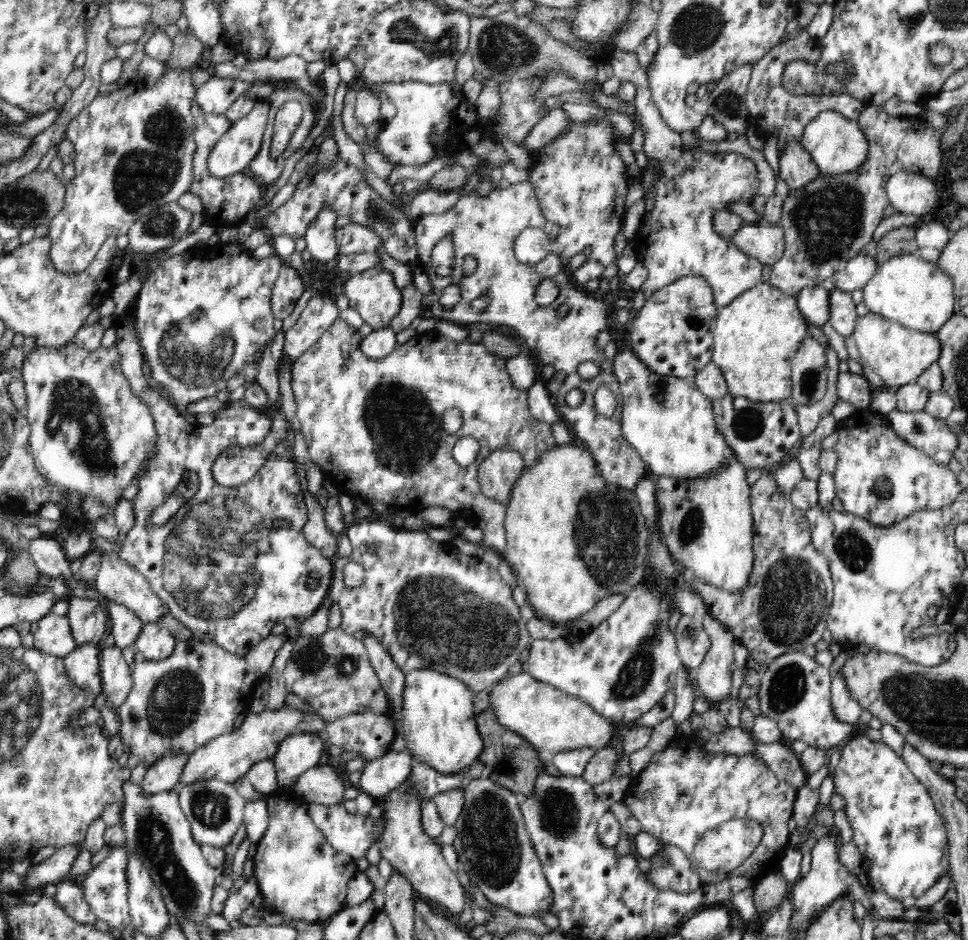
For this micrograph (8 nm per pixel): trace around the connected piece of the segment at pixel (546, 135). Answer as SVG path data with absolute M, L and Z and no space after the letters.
M561 107L553 108L535 125L530 134L524 138L522 147L531 150L532 153L536 149L544 148L548 142L560 138L562 134L569 131L569 120L564 109Z

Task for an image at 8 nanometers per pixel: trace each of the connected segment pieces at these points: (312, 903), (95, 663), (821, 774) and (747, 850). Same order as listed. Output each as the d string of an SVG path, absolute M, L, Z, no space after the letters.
M278 787L270 792L267 805L269 826L264 837L257 843L256 854L252 858L253 876L256 877L264 908L292 920L316 923L330 919L346 907L348 881L360 871L357 860L332 848L312 821L308 812L309 803L299 793Z
M82 644L64 656L64 666L69 680L80 689L90 691L96 698L101 694L99 645Z
M828 764L822 766L818 772L808 775L806 784L797 789L796 800L793 808L793 819L797 828L791 832L788 842L789 848L796 848L799 844L803 831L811 820L816 805L818 804L818 789L822 780L829 774Z
M733 819L720 824L720 827L706 832L696 843L693 864L699 864L704 870L713 873L730 874L752 855L752 850L759 847L763 834L764 828L756 820Z

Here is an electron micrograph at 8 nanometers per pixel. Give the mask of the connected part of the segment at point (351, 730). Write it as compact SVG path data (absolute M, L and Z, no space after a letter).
M361 712L328 723L325 732L328 745L356 752L366 762L381 758L391 750L398 734L398 725L393 715Z

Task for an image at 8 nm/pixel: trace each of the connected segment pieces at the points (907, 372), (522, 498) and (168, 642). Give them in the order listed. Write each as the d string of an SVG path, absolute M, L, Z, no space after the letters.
M873 313L857 318L852 335L862 362L866 362L887 386L896 388L916 383L917 376L937 362L943 347L938 336L932 332L918 332Z
M577 442L572 445L556 445L554 448L548 448L548 451L542 452L537 457L535 465L525 467L520 478L516 480L517 484L514 485L508 504L505 504L504 534L506 535L506 548L500 556L512 567L516 578L518 578L517 582L524 584L527 601L532 605L533 611L538 618L548 619L556 622L556 624L570 624L583 614L586 614L586 612L590 612L602 598L606 598L610 594L629 593L636 585L644 582L647 577L648 525L646 525L646 517L642 514L640 501L638 501L635 492L609 484L600 474L596 460L594 460L588 447L586 447L586 443Z
M159 622L144 623L135 642L136 650L148 660L167 659L175 650L175 636Z

